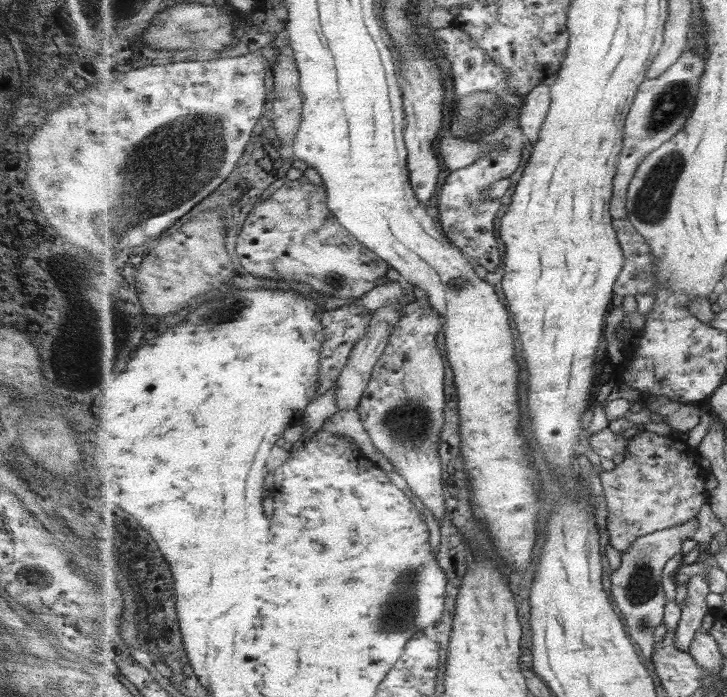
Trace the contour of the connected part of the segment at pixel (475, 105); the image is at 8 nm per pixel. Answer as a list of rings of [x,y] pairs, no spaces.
[[[451,25],[444,29],[433,29],[431,36],[433,44],[437,44],[437,52],[451,65],[454,86],[451,118],[457,118],[451,134],[475,142],[490,142],[494,146],[467,168],[449,172],[435,204],[438,210],[436,216],[442,224],[444,235],[452,243],[476,264],[495,272],[501,264],[499,238],[495,234],[501,202],[499,199],[490,199],[487,191],[490,191],[492,184],[511,176],[521,166],[527,138],[520,125],[520,112],[526,96],[510,89],[507,80],[509,74],[505,68],[495,64],[487,51],[463,27]]]

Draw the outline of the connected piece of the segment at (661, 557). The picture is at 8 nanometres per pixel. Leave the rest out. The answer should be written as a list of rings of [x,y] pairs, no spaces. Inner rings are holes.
[[[697,519],[687,522],[685,524],[680,524],[673,528],[668,528],[665,530],[658,530],[651,534],[640,536],[638,540],[635,540],[633,546],[625,554],[621,556],[621,564],[608,576],[610,578],[610,591],[615,597],[615,604],[619,607],[621,612],[624,612],[624,619],[627,621],[627,626],[629,628],[628,632],[631,633],[632,639],[639,644],[639,650],[644,656],[646,663],[653,664],[651,662],[652,654],[655,650],[655,628],[661,626],[665,622],[665,609],[667,604],[667,598],[665,598],[665,590],[663,590],[663,584],[660,580],[663,580],[663,570],[667,566],[667,560],[671,560],[675,554],[681,553],[681,546],[683,546],[683,541],[685,539],[691,540],[693,532],[699,528]]]

